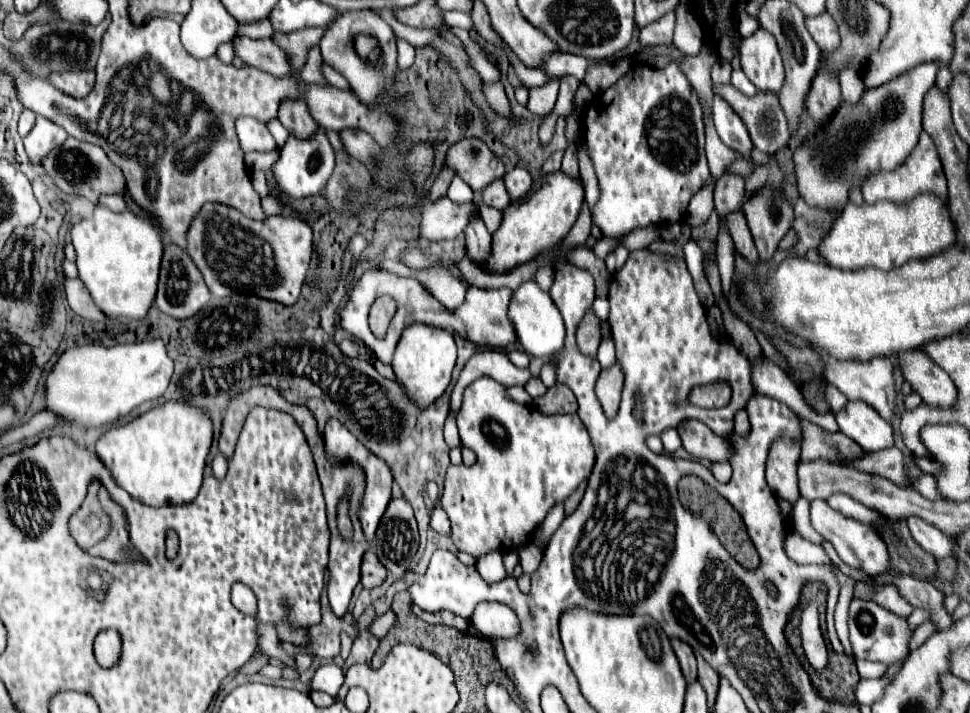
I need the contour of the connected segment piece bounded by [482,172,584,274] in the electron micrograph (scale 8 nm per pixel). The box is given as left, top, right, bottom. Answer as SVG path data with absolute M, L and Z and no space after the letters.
M552 172L534 180L534 192L530 192L530 196L524 202L512 202L504 210L502 224L492 234L492 248L486 260L482 262L482 268L490 274L494 272L504 274L524 262L534 260L546 248L556 246L560 240L564 240L568 230L576 222L582 200L584 200L582 180L572 180L562 172Z

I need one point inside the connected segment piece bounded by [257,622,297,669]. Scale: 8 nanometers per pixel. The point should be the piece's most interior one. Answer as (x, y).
(268, 642)

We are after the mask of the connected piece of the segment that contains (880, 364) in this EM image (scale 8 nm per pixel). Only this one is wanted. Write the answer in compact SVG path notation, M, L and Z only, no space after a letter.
M820 352L826 370L824 370L824 378L840 388L840 392L848 398L848 400L862 400L866 404L870 404L886 422L892 422L894 418L894 410L896 410L896 398L900 396L900 392L896 390L896 382L894 382L894 362L890 358L876 358L870 362L838 362L832 360L830 356L824 356L824 352Z

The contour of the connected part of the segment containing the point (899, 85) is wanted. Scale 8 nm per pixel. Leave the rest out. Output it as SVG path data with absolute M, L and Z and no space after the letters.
M928 62L878 88L864 90L856 104L842 102L836 112L794 150L794 174L800 198L810 208L842 212L850 202L850 190L854 186L862 186L870 174L898 168L918 144L922 100L934 82L936 64Z

